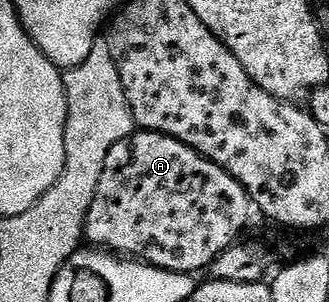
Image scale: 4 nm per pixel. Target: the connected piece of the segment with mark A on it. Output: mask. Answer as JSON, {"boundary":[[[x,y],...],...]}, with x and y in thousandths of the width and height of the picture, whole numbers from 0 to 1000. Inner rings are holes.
{"boundary":[[[413,434],[398,450],[368,460],[368,474],[356,474],[331,500],[331,526],[319,526],[319,566],[307,566],[307,606],[295,606],[295,646],[283,646],[283,672],[271,685],[271,712],[258,725],[252,778],[280,815],[347,831],[389,858],[429,864],[438,877],[511,891],[529,904],[593,911],[602,907],[602,891],[626,894],[687,825],[702,821],[729,795],[726,768],[748,752],[763,705],[769,709],[763,656],[754,652],[745,619],[733,619],[733,606],[720,606],[720,593],[708,593],[708,579],[696,579],[696,566],[684,566],[660,540],[617,520],[599,497],[574,490],[562,474],[523,454],[505,454],[498,440]]]}

